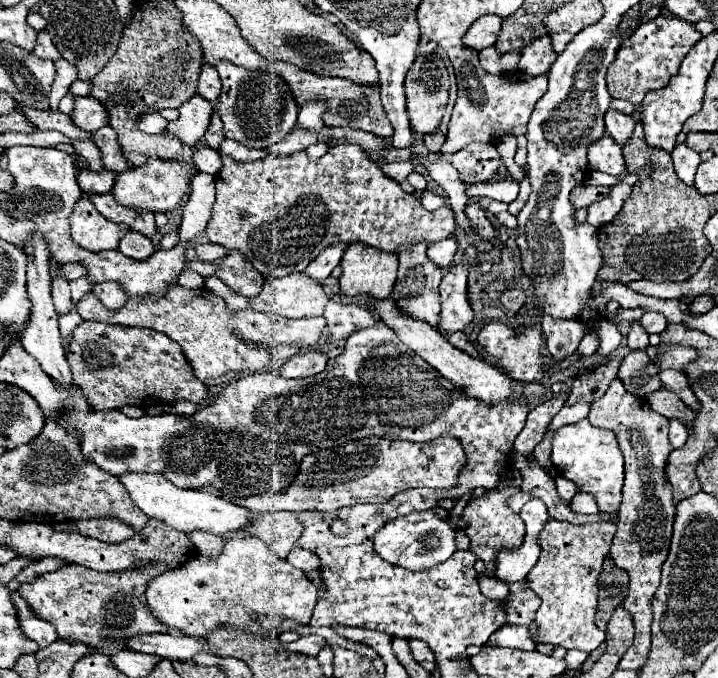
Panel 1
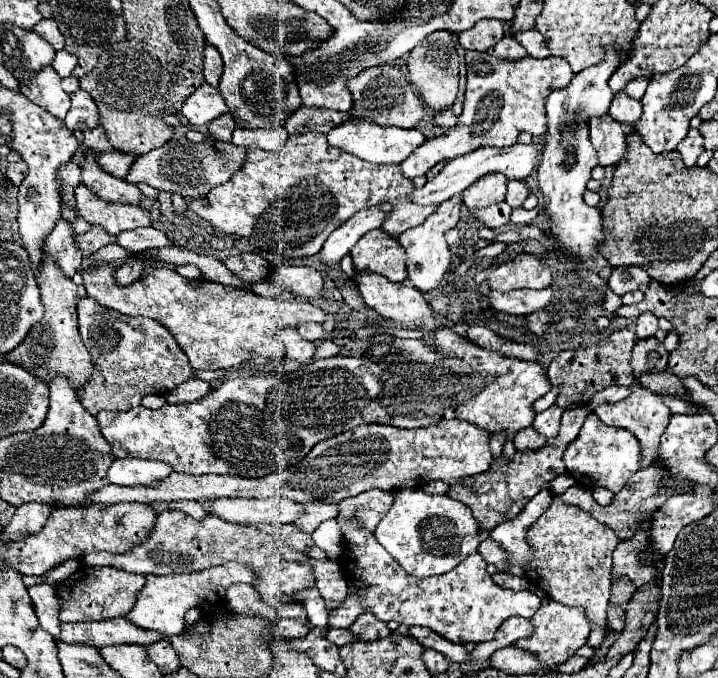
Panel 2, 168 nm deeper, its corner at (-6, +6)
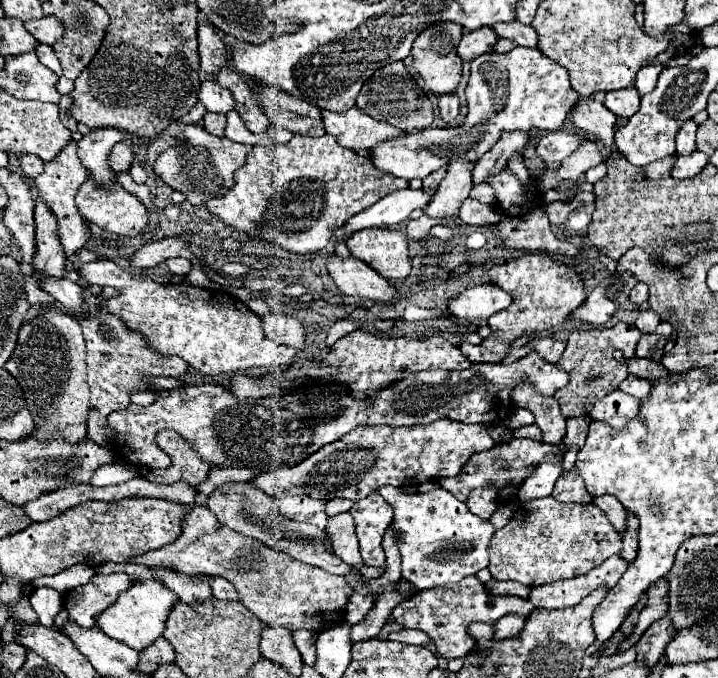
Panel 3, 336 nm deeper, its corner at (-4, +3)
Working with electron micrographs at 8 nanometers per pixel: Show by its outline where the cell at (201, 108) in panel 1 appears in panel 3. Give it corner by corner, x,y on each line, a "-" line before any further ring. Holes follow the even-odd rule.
204,81
200,85
198,103
202,103
208,113
228,113
234,109
232,93
220,87
216,81

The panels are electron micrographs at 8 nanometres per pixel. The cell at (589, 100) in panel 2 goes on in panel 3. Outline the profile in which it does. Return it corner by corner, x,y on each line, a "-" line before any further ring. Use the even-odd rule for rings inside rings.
584,139
580,143
580,147
562,161
558,171
560,171
560,175
564,175
564,179
578,183
584,179
584,175
590,167
596,167
602,161
604,161
604,155
602,155
600,147
594,141

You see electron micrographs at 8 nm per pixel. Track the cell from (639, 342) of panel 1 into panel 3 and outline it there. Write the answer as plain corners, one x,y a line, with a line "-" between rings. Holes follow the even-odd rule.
650,309
642,311
642,313
638,315
638,319
636,319
636,327
638,327
642,333
654,333
656,327
658,327
658,323
660,323
660,315
654,313
654,311
650,311

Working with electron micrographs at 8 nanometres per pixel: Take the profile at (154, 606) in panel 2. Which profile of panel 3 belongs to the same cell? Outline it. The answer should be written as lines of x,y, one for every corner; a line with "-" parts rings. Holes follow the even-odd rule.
160,579
138,581
128,591
120,593
118,601
112,607
108,607
104,613
100,613
96,623
104,633
108,633
108,637
114,637
126,643
128,647
142,651
144,647
152,645
164,633
168,613
174,609
176,601
178,601
176,593
168,591

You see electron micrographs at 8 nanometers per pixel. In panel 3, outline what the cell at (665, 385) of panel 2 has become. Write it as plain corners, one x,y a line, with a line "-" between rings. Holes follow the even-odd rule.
630,359
628,361
628,371
630,375
638,377
638,379
646,379
650,383
656,383
656,381
666,381
670,377
670,373
660,365
660,363
654,363
654,361
648,361
648,359

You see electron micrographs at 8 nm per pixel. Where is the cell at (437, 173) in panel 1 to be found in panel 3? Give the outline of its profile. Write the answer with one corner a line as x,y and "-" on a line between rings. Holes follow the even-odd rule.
352,107
346,113
324,111
324,129
328,135
334,135
338,145
352,151
370,151
384,141
394,141
410,133
394,129
384,121
376,121
358,107

